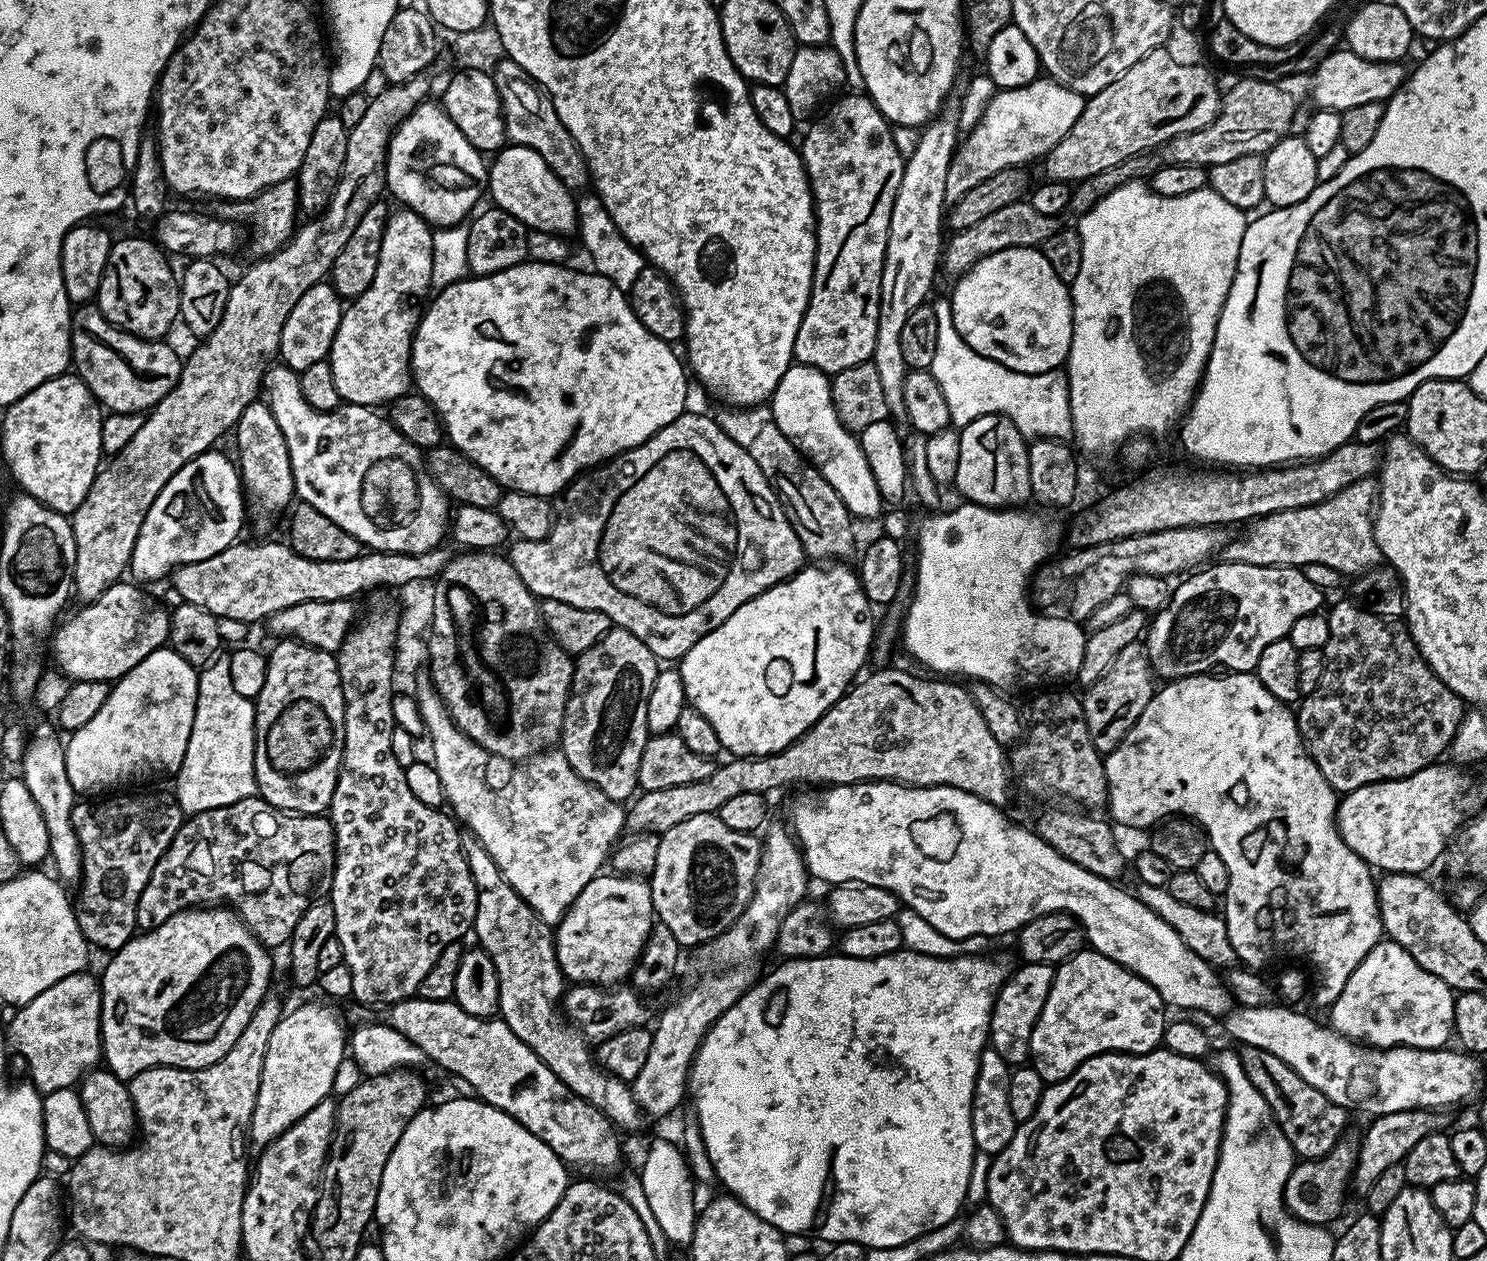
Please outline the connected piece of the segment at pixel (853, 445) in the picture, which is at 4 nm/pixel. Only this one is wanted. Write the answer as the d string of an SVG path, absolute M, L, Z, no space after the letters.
M793 363L786 374L782 374L782 382L778 382L772 391L770 407L774 422L778 422L778 430L782 430L782 434L786 434L797 450L819 470L822 478L826 478L826 482L838 490L838 498L842 498L851 516L857 521L872 520L885 511L885 502L866 455L863 454L857 433L851 432L838 418L829 373Z

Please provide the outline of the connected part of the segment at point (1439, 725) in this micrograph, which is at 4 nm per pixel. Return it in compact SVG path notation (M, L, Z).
M1351 599L1348 600L1340 600L1332 609L1327 609L1326 615L1330 622L1330 638L1322 650L1324 653L1322 682L1318 682L1318 690L1314 690L1308 696L1303 697L1295 709L1296 725L1304 743L1304 749L1308 751L1310 758L1314 758L1318 770L1322 770L1322 778L1326 778L1326 782L1330 782L1330 786L1338 794L1353 792L1358 790L1358 786L1366 786L1370 782L1406 778L1410 774L1422 770L1427 764L1439 761L1443 757L1440 755L1443 752L1445 755L1449 751L1452 739L1456 736L1456 730L1461 720L1464 719L1466 711L1465 701L1456 696L1454 690L1450 690L1450 686L1446 686L1442 682L1442 678L1438 678L1438 674L1434 674L1434 670L1430 670L1430 666L1422 658L1414 638L1408 632L1407 623L1396 618L1379 616L1367 607L1361 606Z

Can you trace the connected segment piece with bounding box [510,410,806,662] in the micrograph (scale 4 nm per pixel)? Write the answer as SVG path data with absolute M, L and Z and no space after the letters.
M692 410L674 418L670 426L662 426L662 430L658 430L658 434L654 434L646 442L577 476L563 492L559 493L555 501L552 529L546 539L516 538L511 541L511 548L510 559L514 570L518 570L518 578L526 582L533 596L540 600L557 600L575 608L598 610L606 614L606 618L610 618L615 627L630 630L630 634L642 638L642 642L646 642L646 646L660 662L679 661L680 657L685 656L690 650L690 646L694 646L694 642L706 638L710 630L722 626L722 622L726 622L726 618L730 618L730 614L734 614L738 606L770 590L778 582L789 580L806 564L802 542L775 488L766 478L766 474L758 470L758 462L754 462L754 458L750 458L750 454L746 454L746 450L742 450L742 446L738 446L734 438L726 435L711 415L699 416Z

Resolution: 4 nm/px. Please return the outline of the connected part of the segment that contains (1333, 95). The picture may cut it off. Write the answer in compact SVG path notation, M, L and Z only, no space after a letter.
M1335 50L1311 73L1310 100L1316 108L1332 108L1339 113L1350 110L1350 106L1362 106L1366 102L1384 104L1404 85L1406 79L1404 66L1398 60L1374 62L1347 50Z

